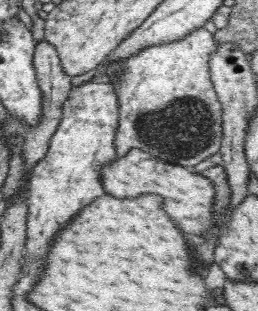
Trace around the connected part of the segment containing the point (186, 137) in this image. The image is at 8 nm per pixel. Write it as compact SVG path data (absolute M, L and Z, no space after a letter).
M204 27L183 40L142 48L136 55L108 64L108 82L119 95L118 125L114 138L116 153L125 156L131 149L141 149L171 164L191 168L220 152L222 145L223 106L210 77L210 56L216 49L214 35Z

